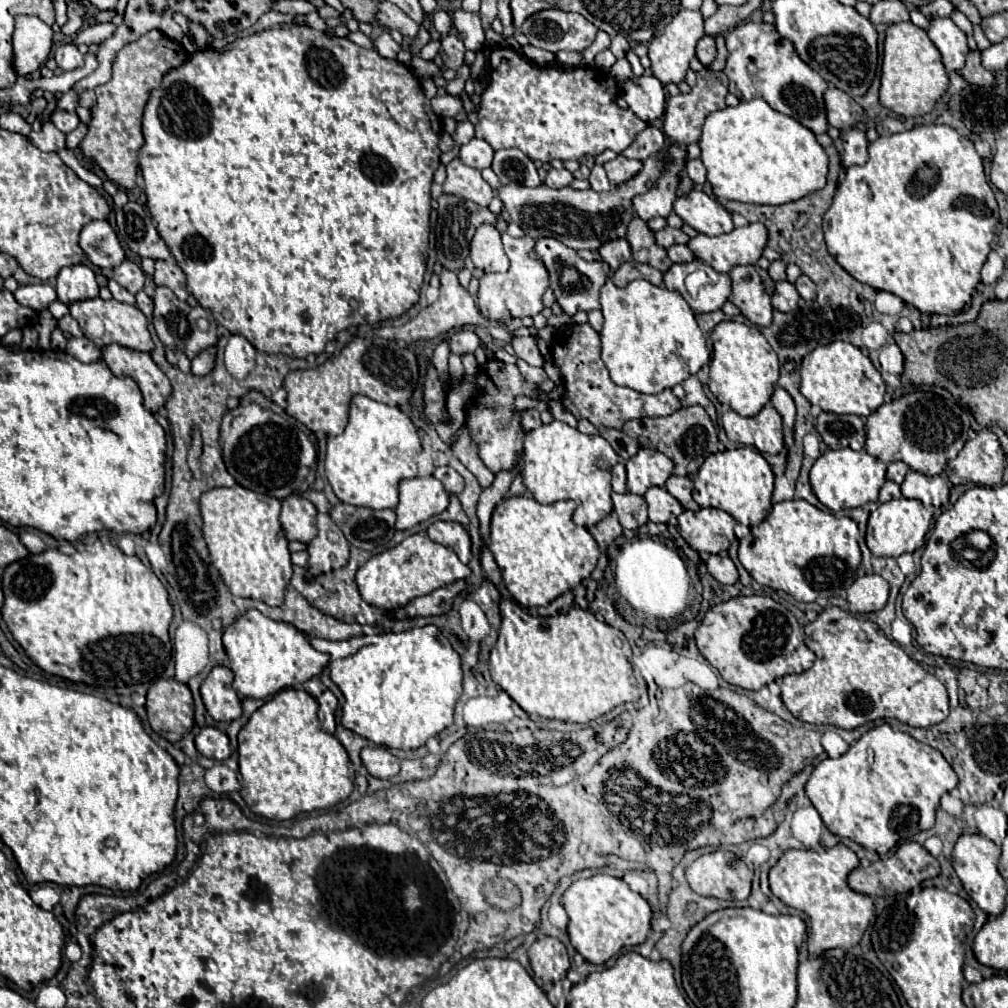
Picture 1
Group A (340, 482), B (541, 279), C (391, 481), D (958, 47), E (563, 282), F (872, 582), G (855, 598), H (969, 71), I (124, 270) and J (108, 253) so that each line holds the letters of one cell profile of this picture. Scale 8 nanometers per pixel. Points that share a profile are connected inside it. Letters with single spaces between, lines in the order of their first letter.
A C
B
D
E
F G
H
I
J

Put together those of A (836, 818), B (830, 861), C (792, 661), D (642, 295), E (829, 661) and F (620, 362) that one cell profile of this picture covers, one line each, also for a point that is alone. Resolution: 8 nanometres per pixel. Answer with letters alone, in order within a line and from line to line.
A
B
C
D F
E

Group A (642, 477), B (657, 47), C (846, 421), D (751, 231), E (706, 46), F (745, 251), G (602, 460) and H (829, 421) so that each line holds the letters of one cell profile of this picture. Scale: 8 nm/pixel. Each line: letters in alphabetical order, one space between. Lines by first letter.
A
B
C H
D F
E
G

